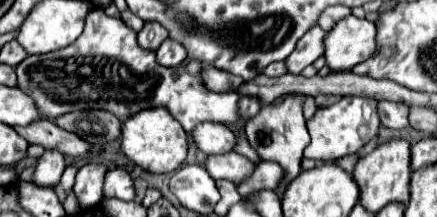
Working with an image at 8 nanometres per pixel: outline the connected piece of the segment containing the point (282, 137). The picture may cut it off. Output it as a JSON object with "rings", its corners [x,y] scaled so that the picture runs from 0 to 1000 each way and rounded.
{"rings":[[[691,433],[682,442],[650,442],[650,470],[641,488],[604,488],[590,535],[563,562],[563,636],[572,673],[590,700],[595,737],[632,747],[650,783],[650,820],[641,829],[641,857],[627,876],[636,912],[645,912],[654,857],[686,802],[686,737],[691,737],[691,691],[709,654],[709,618],[700,599],[700,553],[691,525]]]}

